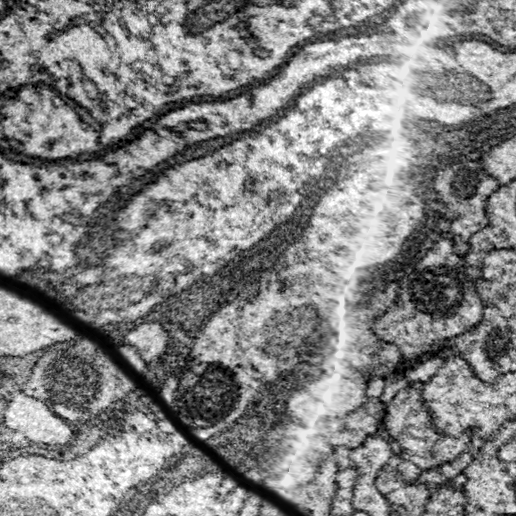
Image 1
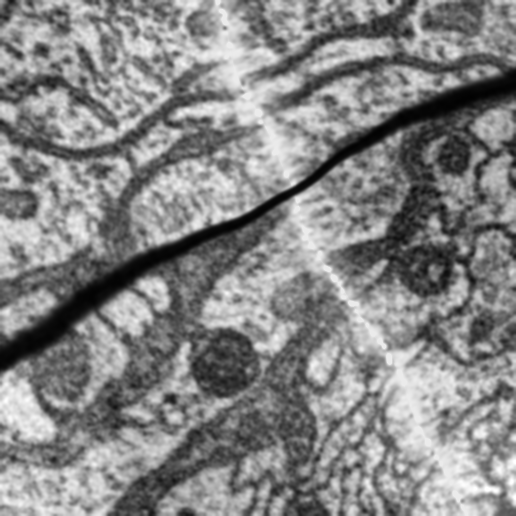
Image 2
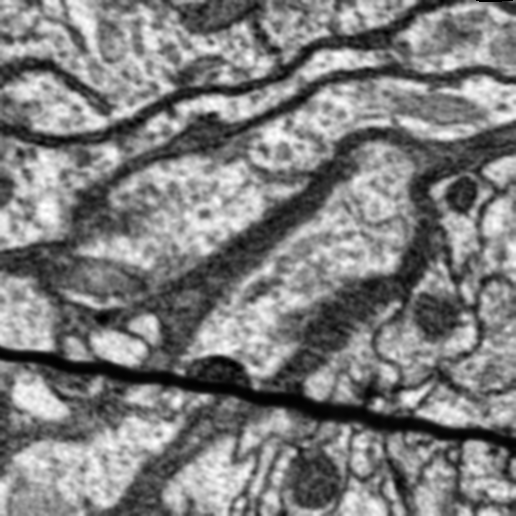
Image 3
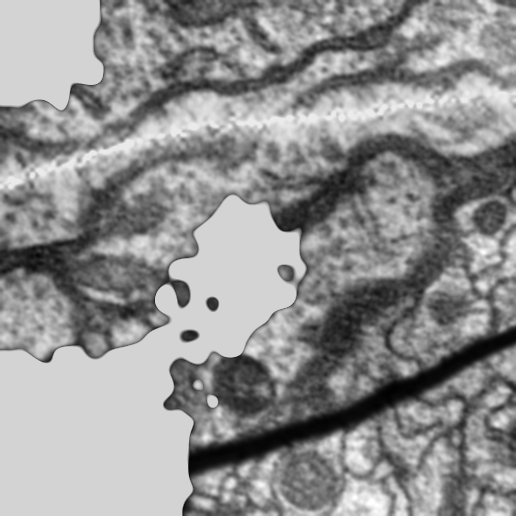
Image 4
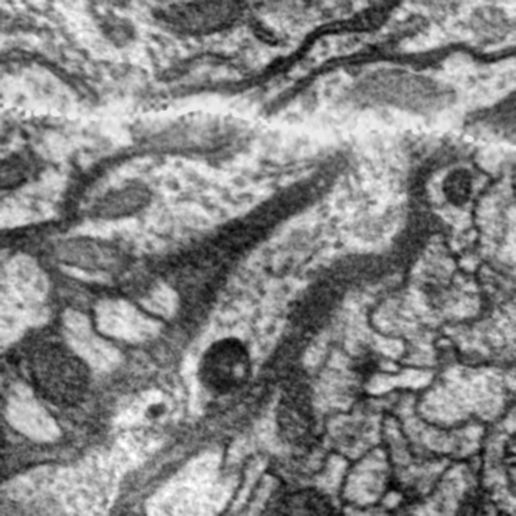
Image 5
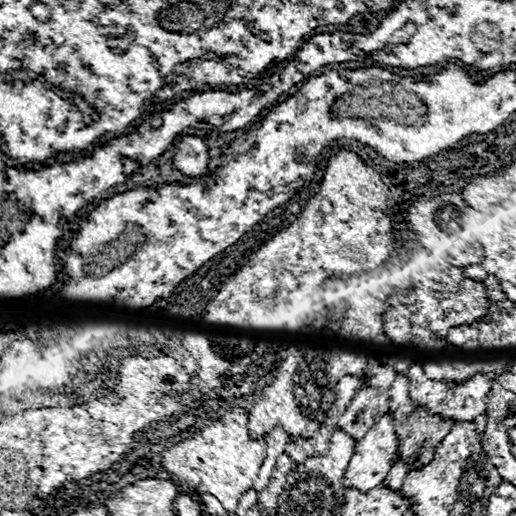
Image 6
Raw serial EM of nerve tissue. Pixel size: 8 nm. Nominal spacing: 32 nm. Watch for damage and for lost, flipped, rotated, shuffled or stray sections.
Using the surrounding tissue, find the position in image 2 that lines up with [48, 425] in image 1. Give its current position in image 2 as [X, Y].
[39, 423]

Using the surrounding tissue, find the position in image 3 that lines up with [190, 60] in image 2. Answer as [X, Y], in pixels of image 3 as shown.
[198, 54]

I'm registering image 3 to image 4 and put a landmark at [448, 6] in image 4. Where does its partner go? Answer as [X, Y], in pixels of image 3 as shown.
[458, 18]

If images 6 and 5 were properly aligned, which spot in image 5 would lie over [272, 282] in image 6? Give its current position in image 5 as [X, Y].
[286, 255]

